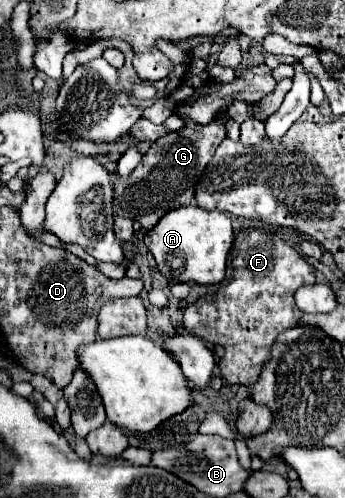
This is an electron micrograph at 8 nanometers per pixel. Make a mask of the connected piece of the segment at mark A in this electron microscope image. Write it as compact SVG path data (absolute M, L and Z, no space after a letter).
M197 205L181 207L165 215L147 235L145 243L157 261L157 269L169 281L187 281L187 283L221 283L225 277L227 255L233 247L235 233L229 215L211 213Z

